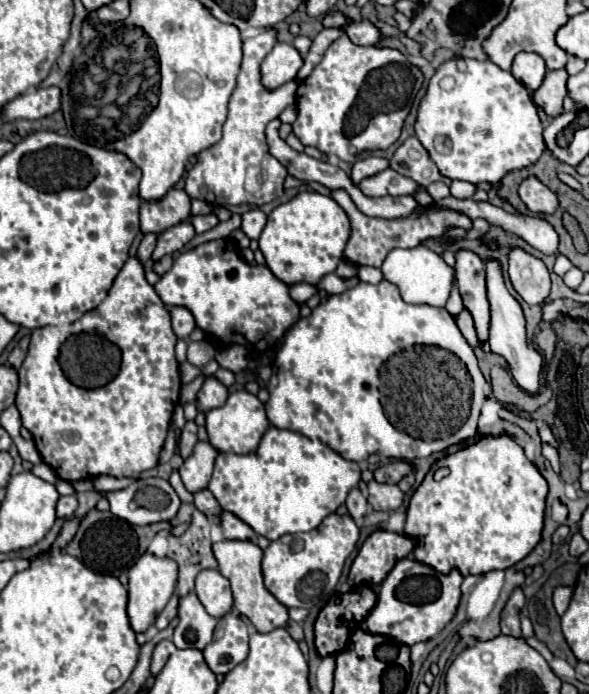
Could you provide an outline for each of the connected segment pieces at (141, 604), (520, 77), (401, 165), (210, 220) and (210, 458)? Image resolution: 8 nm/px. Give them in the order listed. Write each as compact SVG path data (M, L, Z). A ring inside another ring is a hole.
M146 552L128 572L128 616L134 632L146 632L160 610L166 606L166 602L172 598L174 586L178 576L178 564L172 558L158 558L150 552Z
M520 52L516 58L514 58L514 64L512 64L512 74L514 78L524 84L530 92L538 90L544 76L546 76L546 64L544 60L538 56L538 54L532 54L532 52Z
M414 136L406 138L404 144L396 148L394 156L390 158L390 168L406 178L412 178L418 186L428 186L436 180L444 180L446 184L450 184L448 178L440 176L436 164L428 158L428 152Z
M200 214L200 216L190 216L186 222L190 222L190 224L196 228L198 234L202 234L202 232L214 228L214 226L218 224L218 218L216 218L214 214L206 214L206 216Z
M200 440L194 446L194 452L180 466L180 476L188 492L194 494L196 490L202 490L208 486L216 456L218 456L218 450L208 440L204 442Z

